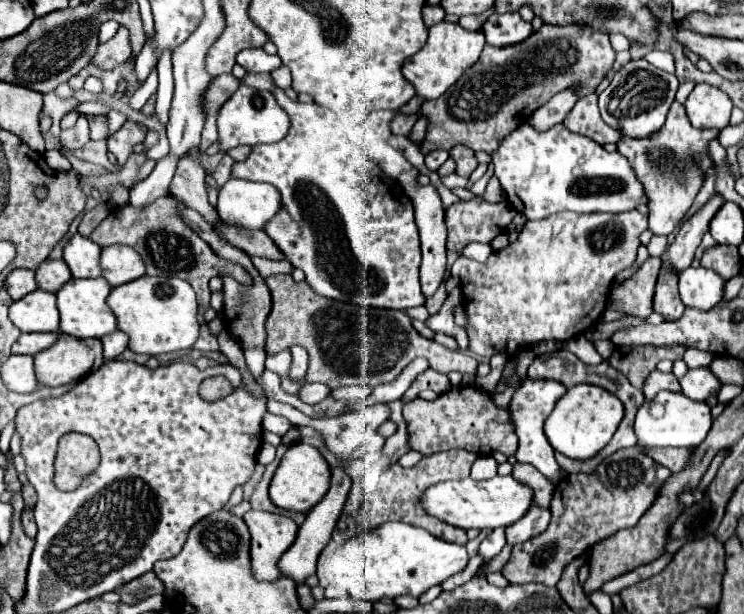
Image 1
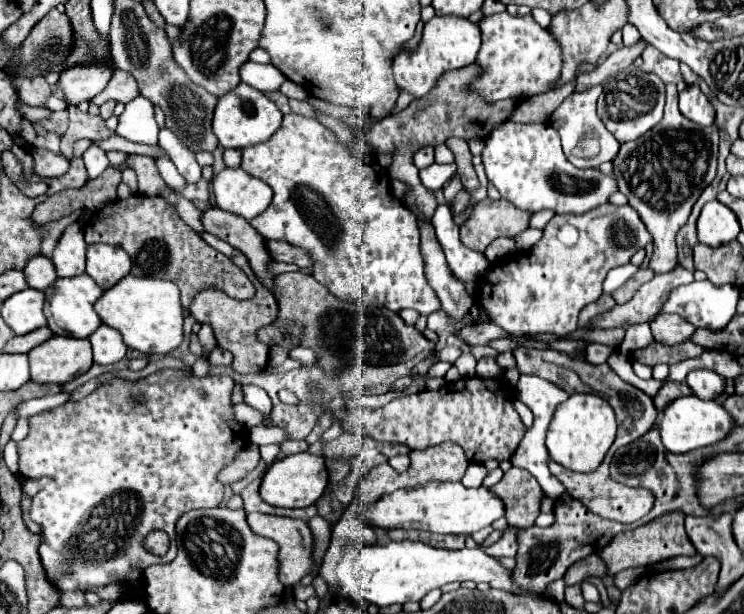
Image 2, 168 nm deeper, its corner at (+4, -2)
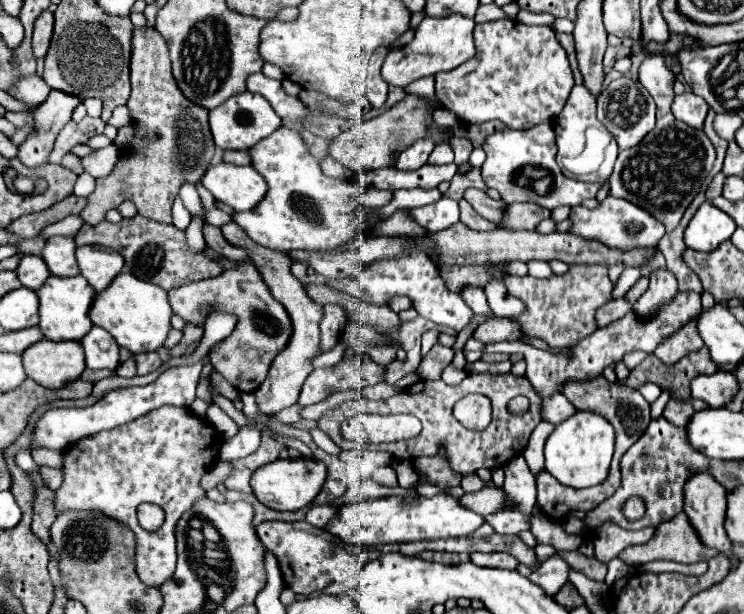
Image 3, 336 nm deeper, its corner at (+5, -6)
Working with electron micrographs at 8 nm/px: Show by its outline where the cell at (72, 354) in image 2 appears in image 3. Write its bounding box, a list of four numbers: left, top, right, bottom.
[22,340,84,388]

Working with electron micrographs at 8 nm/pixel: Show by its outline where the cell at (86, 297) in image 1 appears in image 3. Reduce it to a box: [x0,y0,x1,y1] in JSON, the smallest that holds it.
[36,276,96,342]

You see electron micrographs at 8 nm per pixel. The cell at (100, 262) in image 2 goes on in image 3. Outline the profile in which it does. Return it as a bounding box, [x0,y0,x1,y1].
[76,246,124,292]

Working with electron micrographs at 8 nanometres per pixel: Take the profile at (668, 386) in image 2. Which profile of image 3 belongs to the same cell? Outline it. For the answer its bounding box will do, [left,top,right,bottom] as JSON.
[664,400,696,428]

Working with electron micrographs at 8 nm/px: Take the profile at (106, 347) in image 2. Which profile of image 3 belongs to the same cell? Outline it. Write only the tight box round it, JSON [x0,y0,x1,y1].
[80,326,118,370]

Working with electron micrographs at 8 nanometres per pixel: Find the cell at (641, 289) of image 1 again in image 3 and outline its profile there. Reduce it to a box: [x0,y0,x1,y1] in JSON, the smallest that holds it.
[626,276,648,302]

